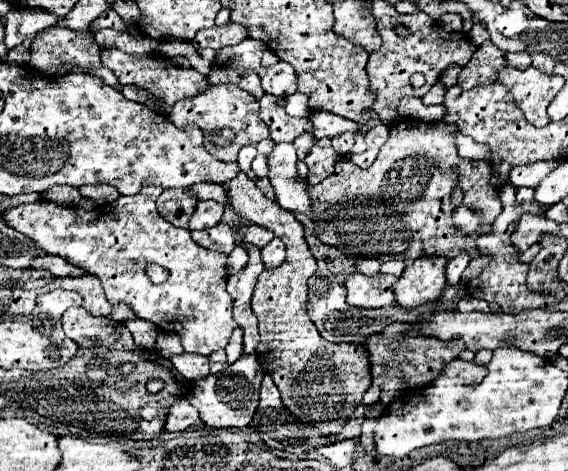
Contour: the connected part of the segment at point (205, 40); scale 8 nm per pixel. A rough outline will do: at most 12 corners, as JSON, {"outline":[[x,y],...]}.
{"outline":[[229,22],[201,30],[191,44],[221,50],[249,38],[247,28]]}

